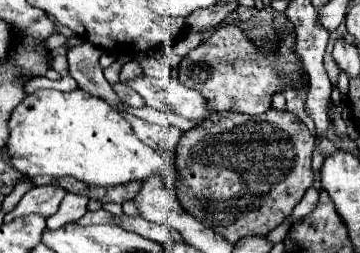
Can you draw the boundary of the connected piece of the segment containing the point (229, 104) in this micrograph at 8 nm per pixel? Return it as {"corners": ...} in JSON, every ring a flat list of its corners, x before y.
{"corners":[[224,25,224,27,216,29,210,39,206,39,200,47,190,51,190,61,202,61,208,69,208,77,204,81,202,95,206,97,210,109,214,109,214,111,236,111,236,113,246,113,246,115,260,115,260,113,266,113,266,109,272,107,272,97,276,93,284,91,286,87,304,87,308,81,302,79,302,75,300,75,300,67,298,67,296,57,294,57,294,41,296,41,296,33,284,31,284,39,278,45,278,49,274,53,266,53,266,51,260,51,238,25]]}

